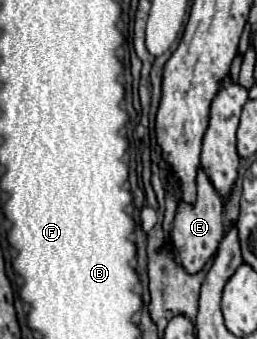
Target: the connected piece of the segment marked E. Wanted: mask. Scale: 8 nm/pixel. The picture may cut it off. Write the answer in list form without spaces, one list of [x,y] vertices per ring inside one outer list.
[[[199,167],[197,199],[195,199],[195,203],[185,203],[185,201],[177,203],[175,223],[173,223],[173,229],[171,229],[171,243],[177,251],[179,263],[189,273],[201,271],[205,267],[205,263],[215,255],[215,251],[217,251],[217,247],[223,239],[223,233],[225,233],[225,227],[223,227],[223,199],[217,193],[217,189],[211,185],[211,179],[203,171],[203,167]]]

